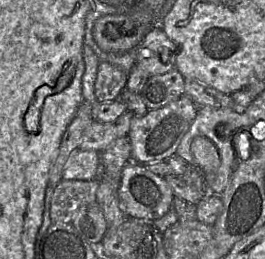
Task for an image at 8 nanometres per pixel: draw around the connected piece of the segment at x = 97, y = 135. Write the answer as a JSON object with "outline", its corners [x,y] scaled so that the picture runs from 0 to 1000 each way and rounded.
{"outline":[[[479,425],[423,471],[351,463],[313,510],[298,575],[385,591],[438,537],[483,521],[502,452],[506,436]]]}

